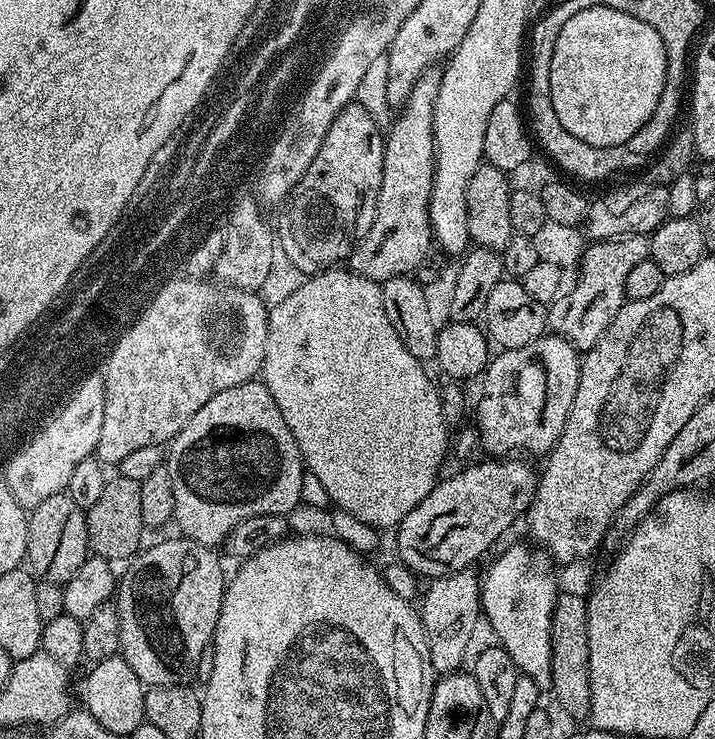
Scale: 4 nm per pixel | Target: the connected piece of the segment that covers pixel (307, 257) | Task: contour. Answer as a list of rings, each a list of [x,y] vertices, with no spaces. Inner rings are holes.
[[[357,102],[347,104],[338,114],[338,118],[334,118],[322,142],[322,150],[318,150],[314,162],[310,162],[310,170],[302,174],[298,186],[288,197],[283,209],[285,212],[280,220],[280,232],[278,228],[278,248],[283,259],[285,256],[296,268],[308,263],[320,264],[316,266],[336,266],[347,261],[352,249],[364,239],[374,222],[378,190],[382,186],[385,139],[385,133],[371,117],[370,111]]]

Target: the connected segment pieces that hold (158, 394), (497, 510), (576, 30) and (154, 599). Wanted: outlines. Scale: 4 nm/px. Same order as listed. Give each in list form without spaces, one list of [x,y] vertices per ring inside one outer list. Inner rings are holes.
[[[208,278],[183,279],[161,283],[155,289],[156,297],[149,304],[147,301],[136,320],[119,333],[120,341],[102,369],[106,410],[102,410],[102,434],[98,434],[95,455],[106,466],[118,466],[126,454],[142,450],[142,446],[167,445],[214,394],[245,384],[264,367],[270,308],[264,305],[261,293],[230,288]]]
[[[488,458],[484,460],[485,464],[472,464],[453,476],[445,475],[434,486],[434,490],[430,490],[430,494],[426,494],[426,498],[422,498],[422,502],[418,502],[418,506],[414,506],[414,510],[410,510],[410,514],[406,514],[406,518],[396,525],[394,535],[396,548],[400,551],[399,561],[420,578],[447,578],[455,572],[471,569],[475,560],[483,552],[490,551],[492,543],[519,516],[521,519],[534,502],[538,472],[524,460],[527,459]]]
[[[606,5],[594,6],[590,10],[582,10],[562,26],[562,34],[558,34],[558,42],[554,42],[554,58],[550,58],[550,98],[554,102],[554,114],[558,114],[558,122],[574,134],[574,138],[582,138],[582,142],[590,142],[590,146],[602,146],[603,148],[618,148],[627,145],[638,130],[647,122],[648,116],[654,114],[654,106],[658,106],[658,98],[664,89],[666,82],[666,66],[668,65],[668,55],[662,46],[662,38],[650,26],[646,26],[644,20],[634,18],[622,10],[607,8]]]
[[[187,538],[164,540],[143,549],[127,565],[128,568],[118,580],[114,597],[118,622],[122,630],[120,655],[138,674],[146,686],[191,685],[196,678],[196,667],[204,651],[210,648],[212,636],[216,632],[218,614],[222,610],[226,575],[213,549]]]

